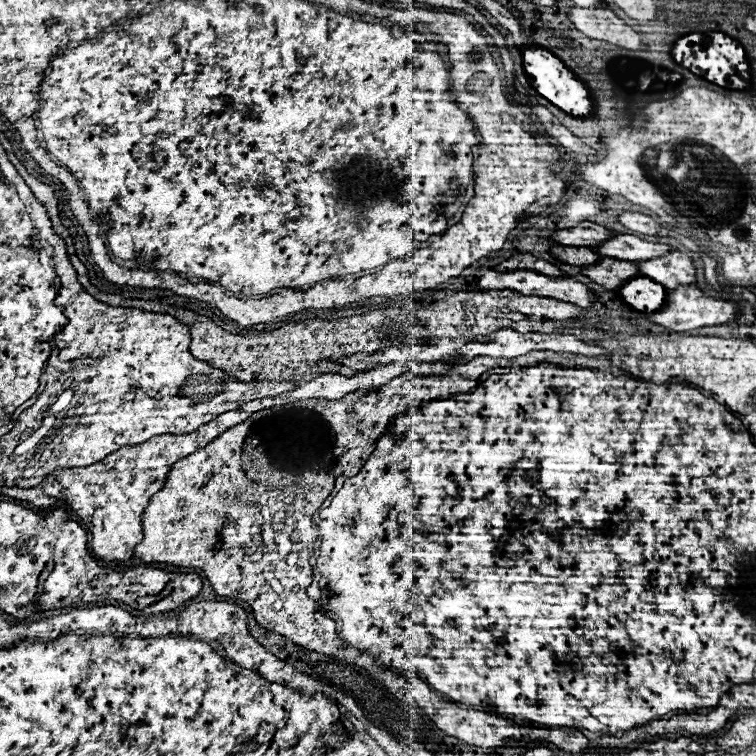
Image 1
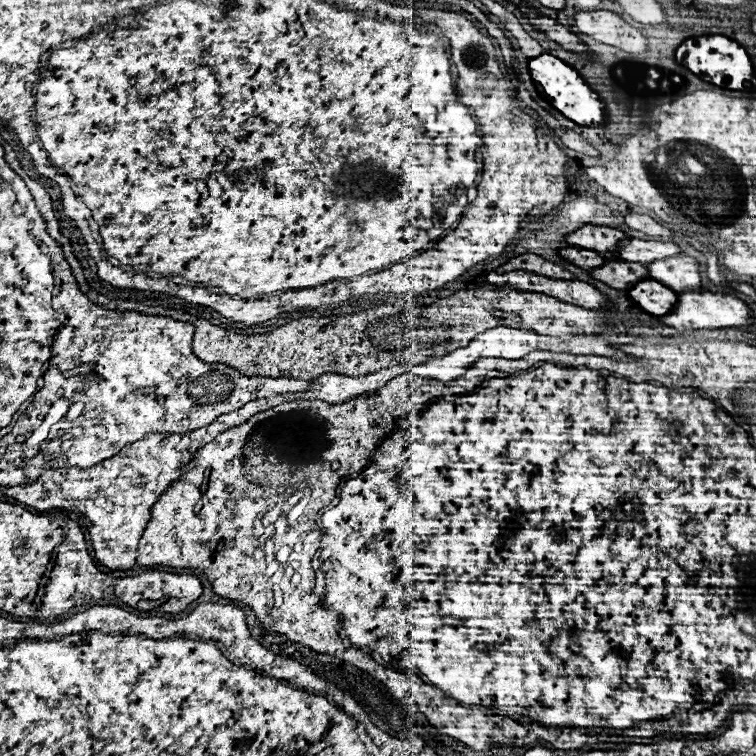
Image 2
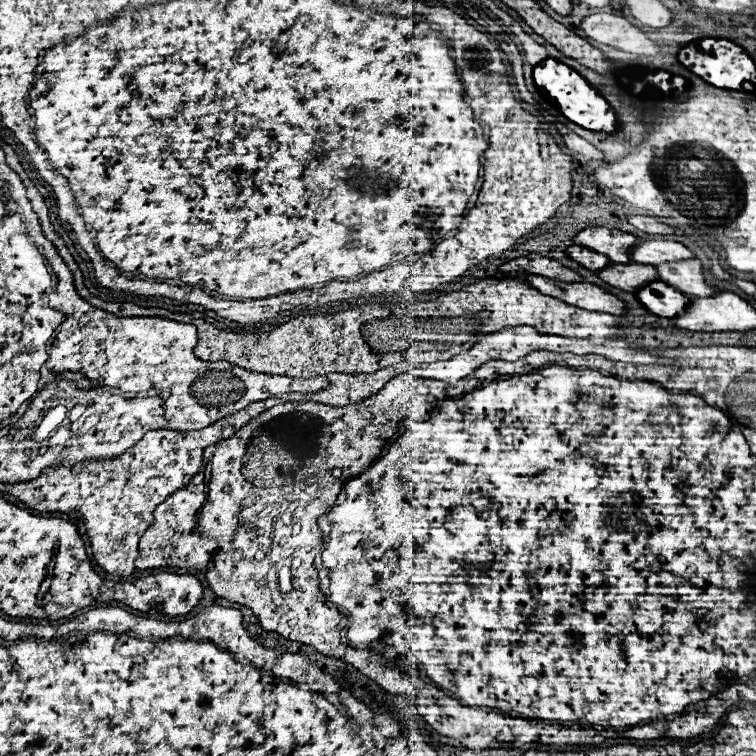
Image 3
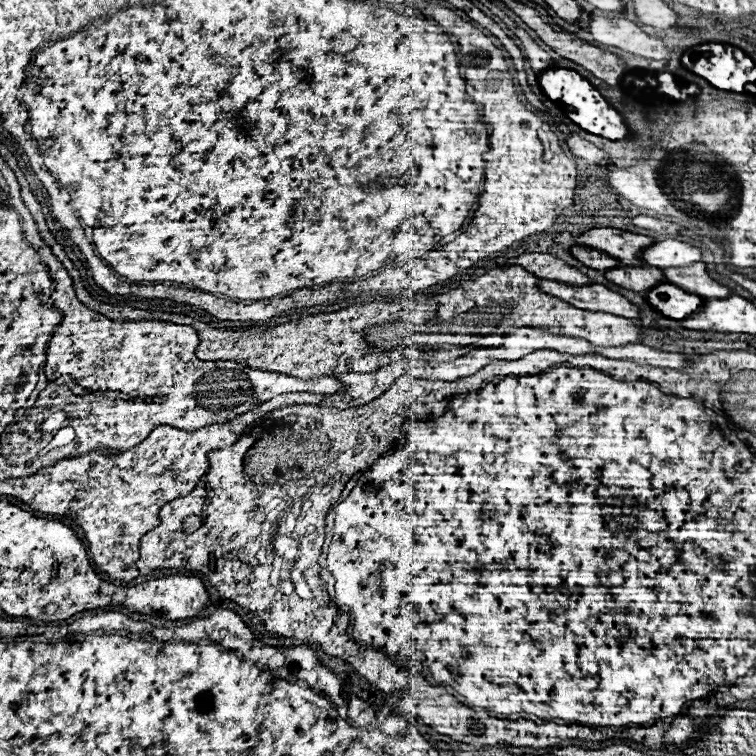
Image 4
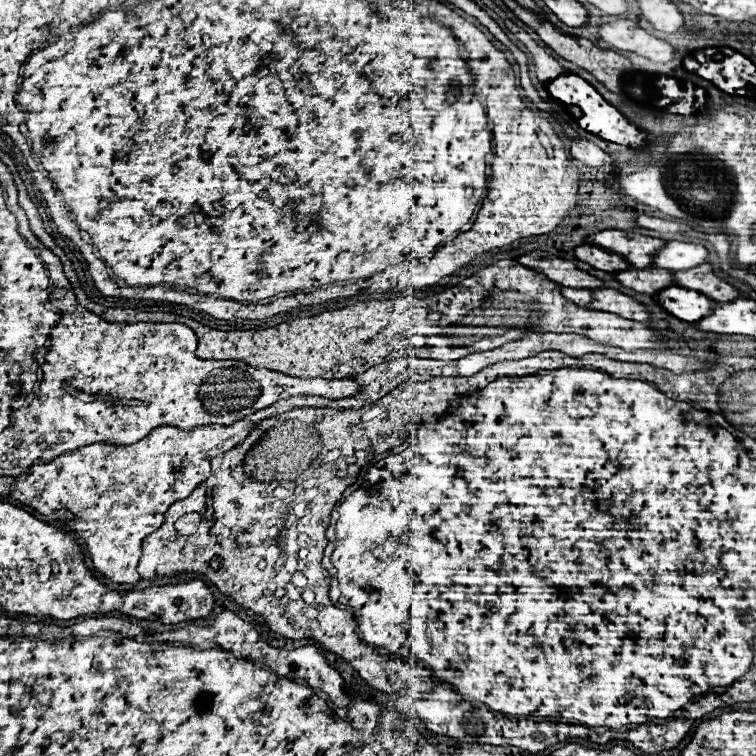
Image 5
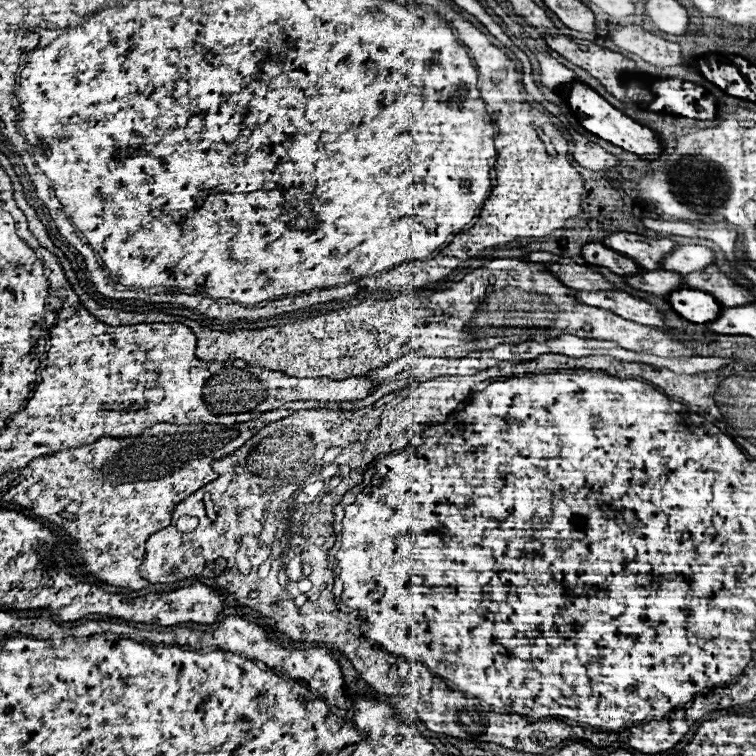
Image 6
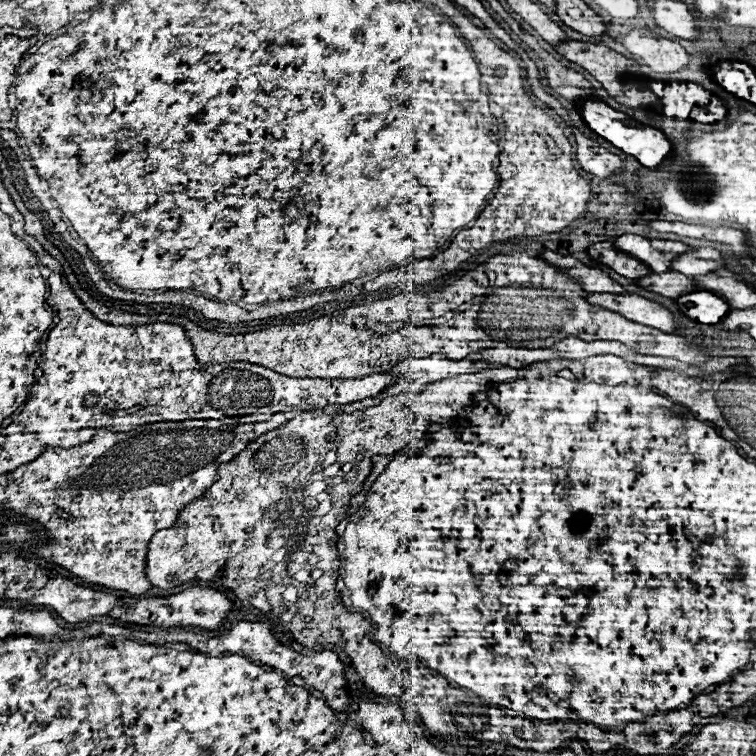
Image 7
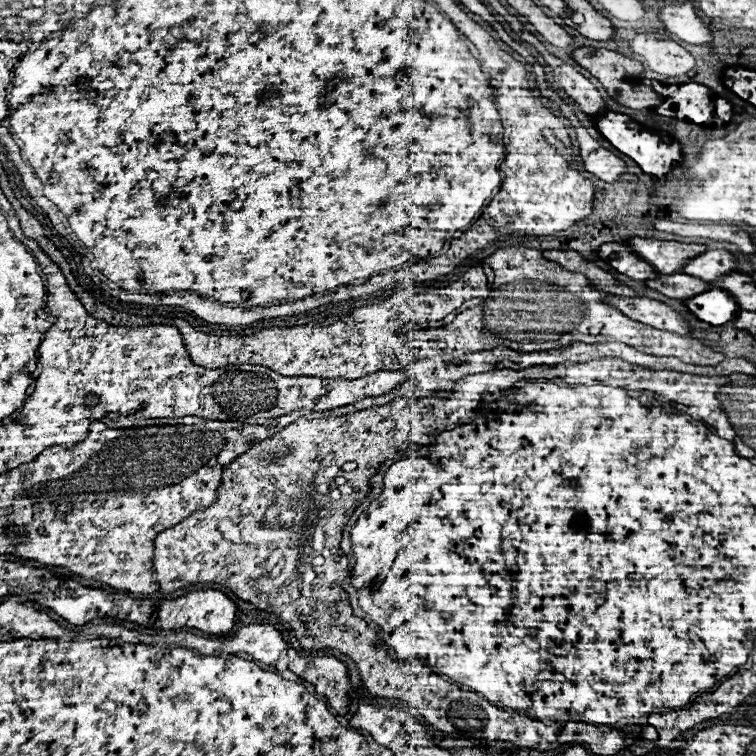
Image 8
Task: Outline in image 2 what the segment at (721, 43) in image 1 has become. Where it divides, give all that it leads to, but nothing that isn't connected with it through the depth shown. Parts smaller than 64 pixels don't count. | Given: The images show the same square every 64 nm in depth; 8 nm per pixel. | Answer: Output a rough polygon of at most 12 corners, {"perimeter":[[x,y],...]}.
{"perimeter":[[726,36],[688,38],[676,60],[706,82],[744,90],[746,50]]}

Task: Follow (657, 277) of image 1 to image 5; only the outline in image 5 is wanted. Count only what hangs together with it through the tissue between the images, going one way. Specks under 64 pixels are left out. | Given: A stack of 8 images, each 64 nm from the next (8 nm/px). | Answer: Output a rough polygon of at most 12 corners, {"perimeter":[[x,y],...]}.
{"perimeter":[[710,264],[674,272],[678,286],[714,302],[734,302],[740,292],[712,272]]}

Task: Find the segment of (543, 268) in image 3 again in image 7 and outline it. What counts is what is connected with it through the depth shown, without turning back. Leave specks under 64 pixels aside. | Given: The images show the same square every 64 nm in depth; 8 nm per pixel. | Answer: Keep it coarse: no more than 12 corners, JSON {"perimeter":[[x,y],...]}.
{"perimeter":[[582,262],[564,270],[586,292],[628,294],[608,274]]}

